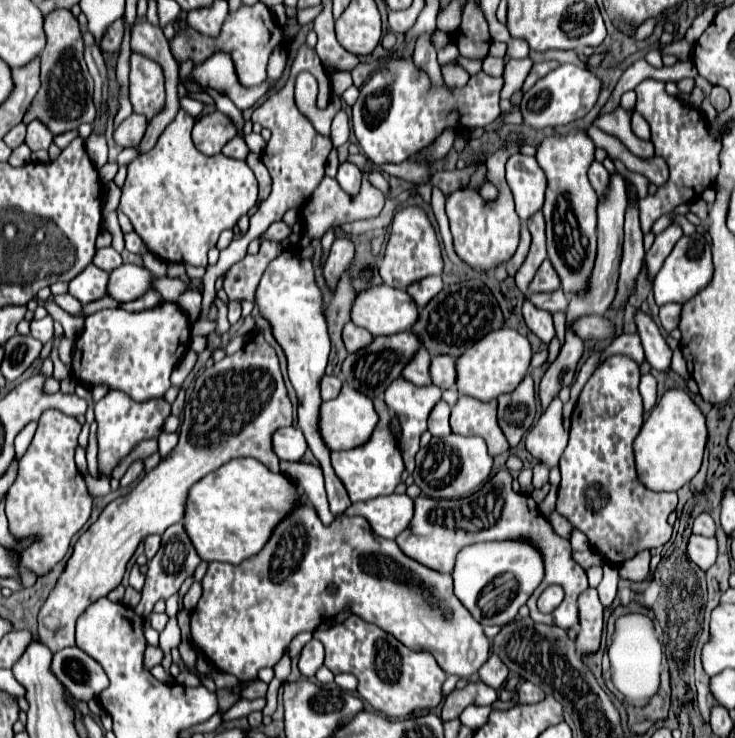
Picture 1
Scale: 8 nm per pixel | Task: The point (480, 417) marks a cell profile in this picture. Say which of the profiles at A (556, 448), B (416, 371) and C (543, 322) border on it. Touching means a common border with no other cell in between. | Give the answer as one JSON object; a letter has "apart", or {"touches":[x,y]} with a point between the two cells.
{"A":"apart","B":"apart","C":"apart"}

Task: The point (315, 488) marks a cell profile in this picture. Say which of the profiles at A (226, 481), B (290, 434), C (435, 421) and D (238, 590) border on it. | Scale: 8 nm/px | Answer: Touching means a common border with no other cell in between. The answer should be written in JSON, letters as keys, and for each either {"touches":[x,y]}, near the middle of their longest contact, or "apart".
{"A":{"touches":[291,482]},"B":{"touches":[290,460]},"C":"apart","D":{"touches":[317,511]}}

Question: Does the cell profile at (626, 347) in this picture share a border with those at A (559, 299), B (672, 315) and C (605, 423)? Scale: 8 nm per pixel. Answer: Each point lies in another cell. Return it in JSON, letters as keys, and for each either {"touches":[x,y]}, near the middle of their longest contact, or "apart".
{"A":"apart","B":"apart","C":{"touches":[620,354]}}

